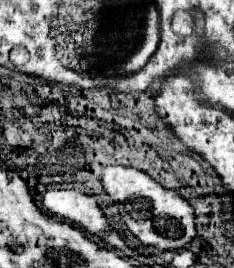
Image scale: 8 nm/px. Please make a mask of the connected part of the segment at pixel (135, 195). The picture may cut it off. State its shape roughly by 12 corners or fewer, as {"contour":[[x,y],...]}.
{"contour":[[104,167],[102,185],[144,245],[182,249],[194,209],[134,167]]}

